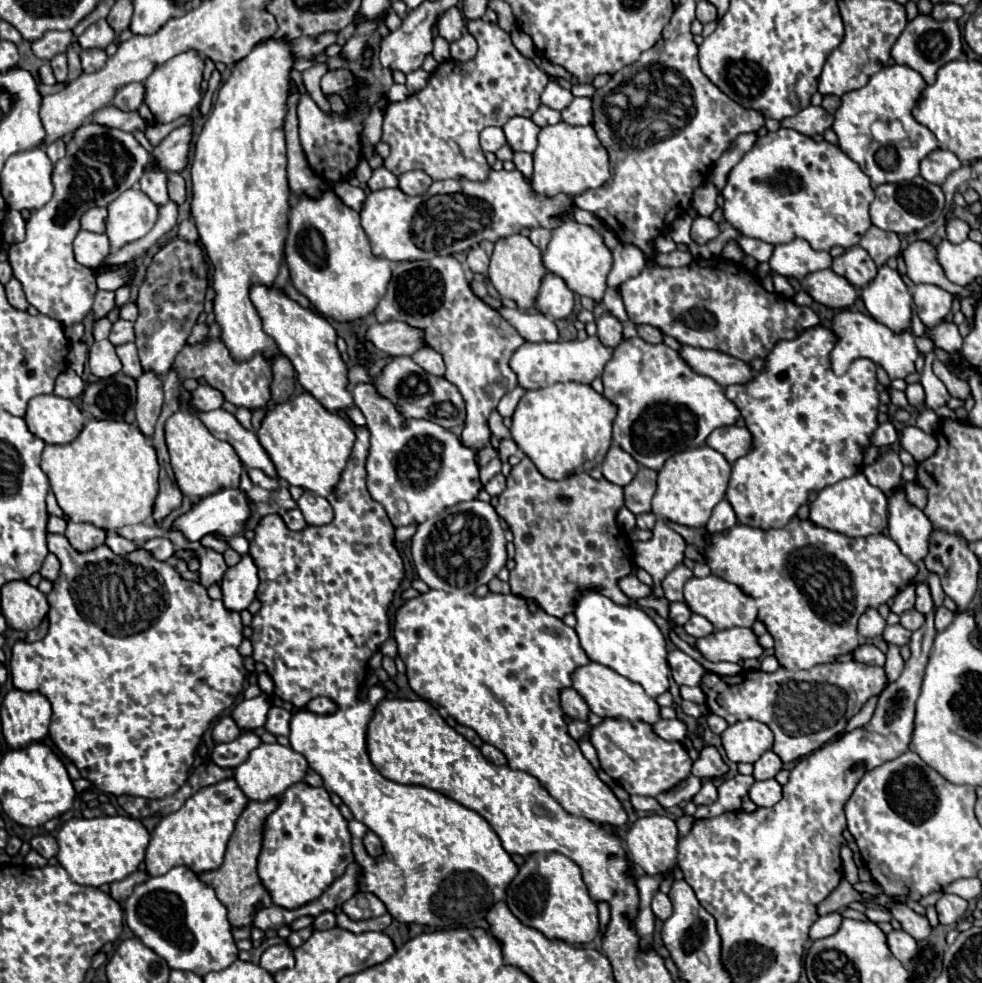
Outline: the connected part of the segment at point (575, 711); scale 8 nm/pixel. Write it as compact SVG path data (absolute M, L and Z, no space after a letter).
M565 688L561 692L561 706L565 710L565 714L573 720L589 720L589 706L585 704L585 700L581 698L581 694L573 688Z

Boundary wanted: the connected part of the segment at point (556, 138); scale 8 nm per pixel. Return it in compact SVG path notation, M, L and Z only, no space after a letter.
M565 122L545 126L539 132L539 146L533 152L533 188L539 194L559 194L565 192L571 198L577 194L589 190L589 188L599 188L605 184L611 176L609 172L609 154L605 152L605 146L601 140L597 140L595 128L589 126L571 126Z

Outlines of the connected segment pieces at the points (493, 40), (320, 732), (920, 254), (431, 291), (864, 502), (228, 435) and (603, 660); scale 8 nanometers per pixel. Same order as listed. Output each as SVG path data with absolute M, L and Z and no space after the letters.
M471 20L467 30L479 34L479 52L473 60L439 64L421 92L403 102L389 102L385 108L381 140L391 146L391 154L383 166L395 176L423 170L433 180L485 180L491 166L479 146L479 132L487 126L505 126L513 116L531 118L541 106L539 98L549 76L513 46L509 34L483 20Z
M371 686L371 694L365 702L351 704L347 708L339 708L333 714L317 716L309 710L299 710L291 718L291 748L301 752L309 766L323 778L323 788L329 794L337 794L353 812L353 816L363 822L369 830L373 830L383 844L381 856L365 856L357 858L361 872L357 874L359 892L375 894L389 910L389 914L397 922L415 922L433 928L463 928L487 916L489 908L505 898L507 884L515 878L517 866L513 864L511 856L503 850L499 836L493 832L489 822L465 808L463 804L443 796L441 792L429 790L425 786L415 784L399 784L387 780L377 772L371 764L365 748L365 730L367 722L373 716L373 708L379 700L385 698L383 688Z
M913 240L903 250L903 260L907 264L907 276L915 284L935 284L951 294L963 296L965 290L947 280L941 264L937 262L937 250L931 244L931 240Z
M437 256L433 260L415 260L415 262L393 262L391 272L393 276L387 286L387 292L379 300L377 308L373 310L375 320L377 322L403 320L411 326L425 328L427 344L443 354L443 360L447 366L445 378L459 388L467 404L467 420L465 420L465 428L461 434L463 444L473 450L487 446L489 436L491 436L487 418L491 410L499 404L499 400L517 386L517 378L513 370L509 368L509 358L521 344L525 344L525 338L511 324L507 324L507 320L495 308L489 308L489 304L485 304L481 298L477 298L471 292L469 282L465 280L465 272L453 256Z
M859 472L851 478L843 478L831 486L825 486L811 502L809 520L821 528L841 532L845 536L871 536L883 534L887 528L887 498L879 488L873 488L869 480Z
M217 408L213 412L193 412L193 414L197 414L197 418L209 428L209 432L215 438L229 442L247 468L259 468L269 476L277 476L275 466L269 460L263 446L259 444L257 436L245 430L231 412Z
M587 592L575 608L575 618L575 632L581 640L583 650L593 662L599 662L617 674L639 682L651 698L657 698L669 690L671 668L667 664L665 636L641 608L621 606L601 592Z

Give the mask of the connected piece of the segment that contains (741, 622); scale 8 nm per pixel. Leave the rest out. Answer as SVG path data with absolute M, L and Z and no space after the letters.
M707 576L707 578L691 578L685 584L685 602L691 608L693 614L701 614L705 616L715 630L727 630L727 628L735 628L735 626L747 626L751 628L753 622L757 620L757 604L753 600L753 596L745 596L745 592L741 592L741 588L737 588L735 584L721 580L719 576Z

